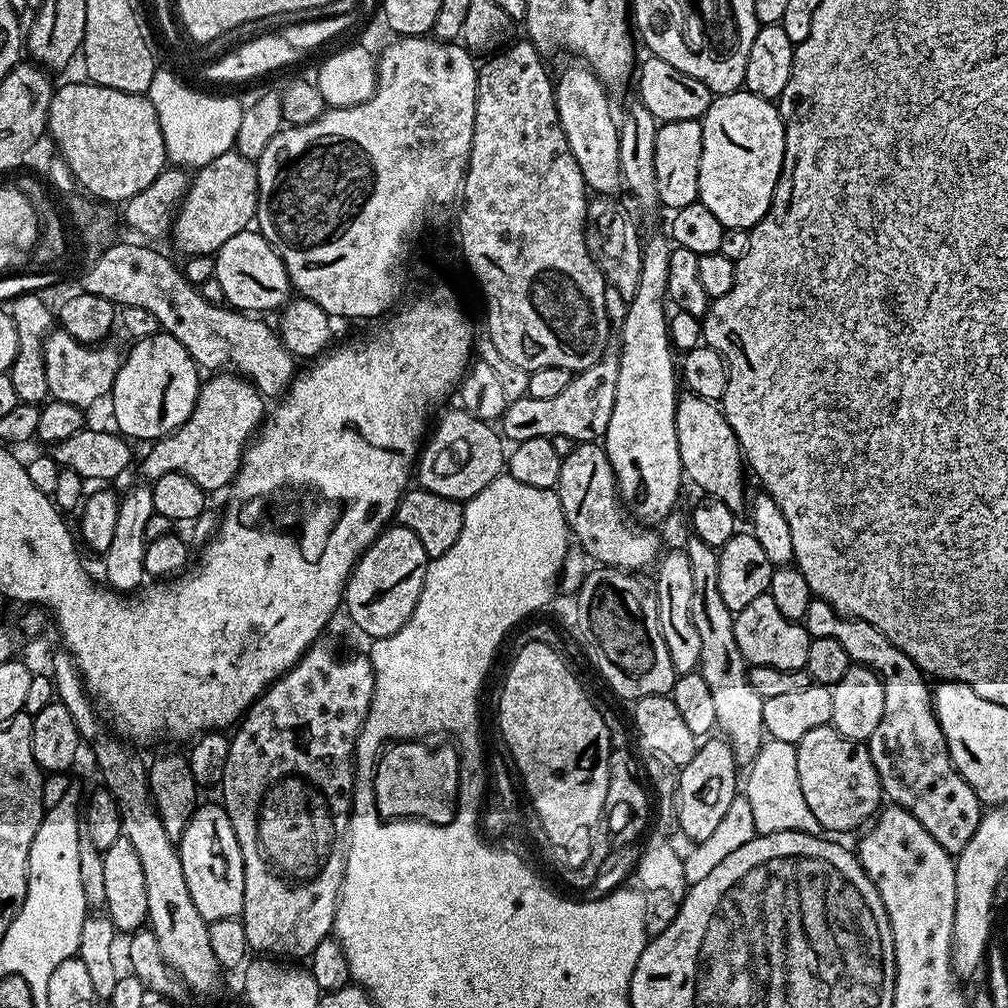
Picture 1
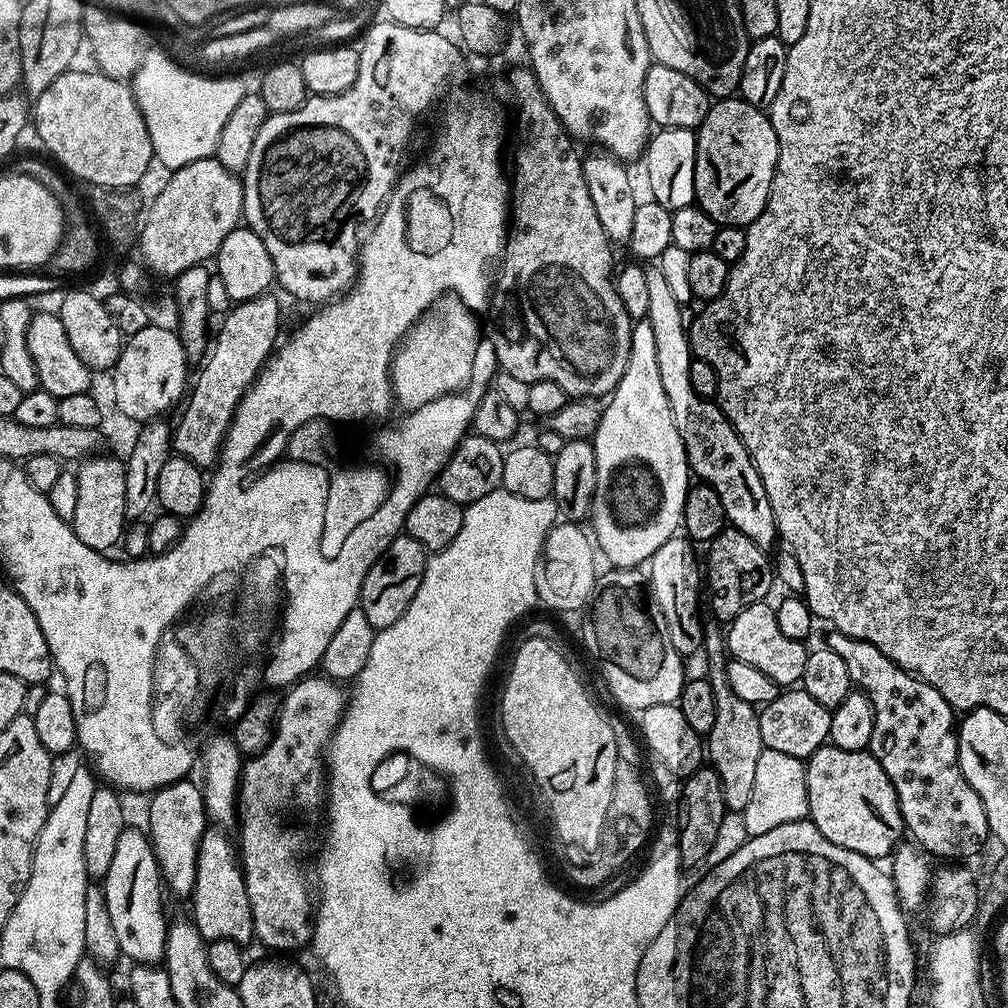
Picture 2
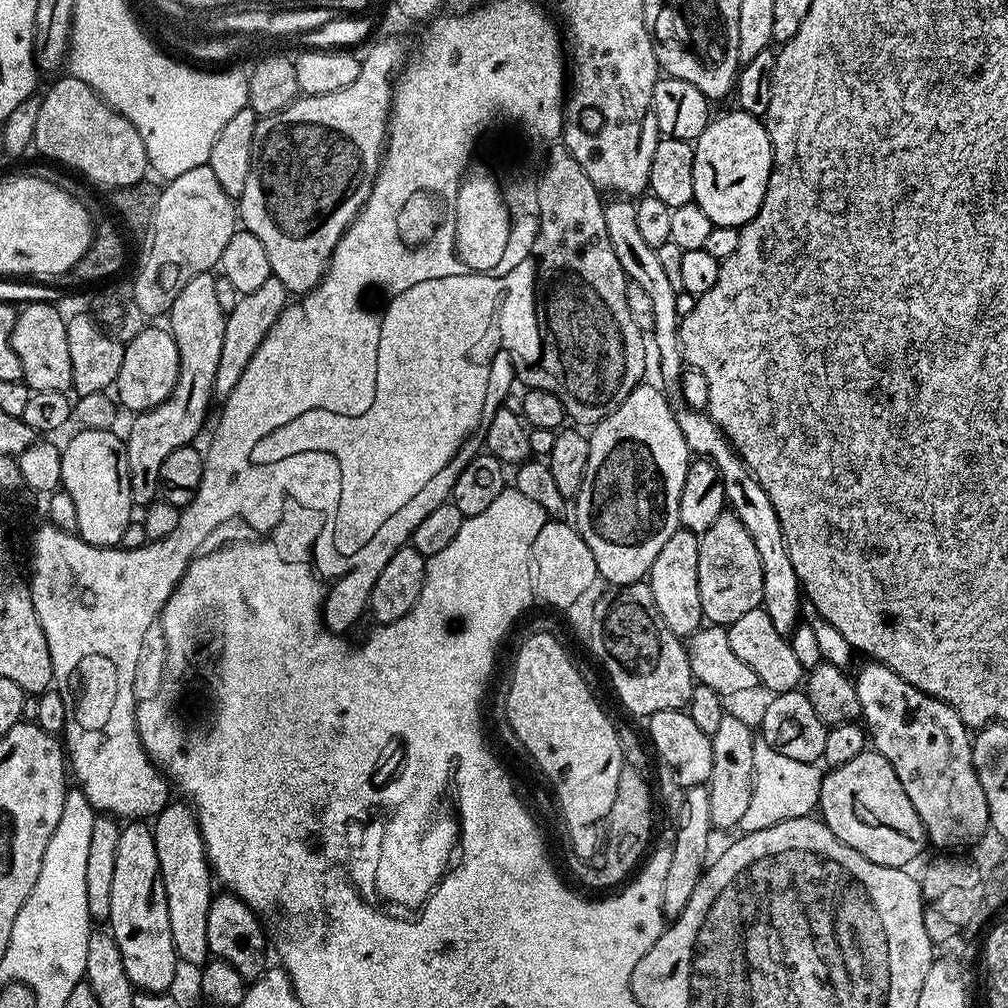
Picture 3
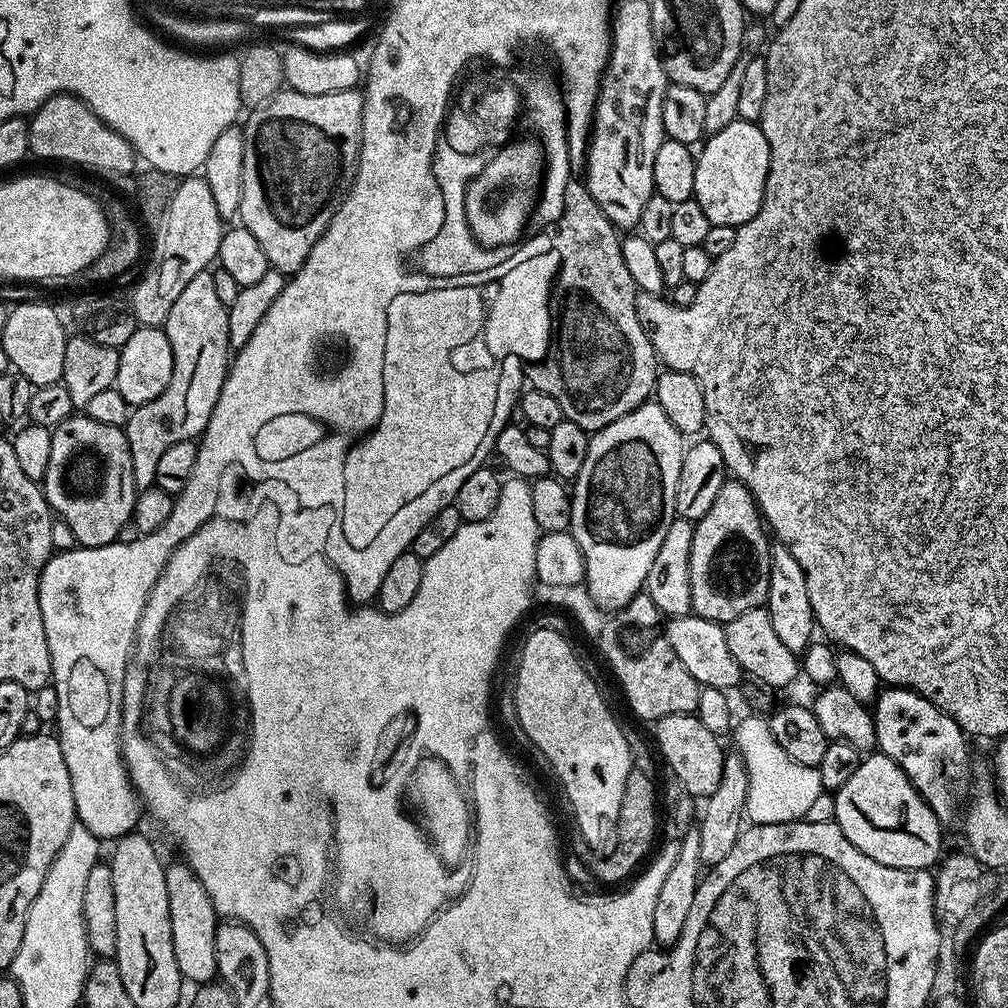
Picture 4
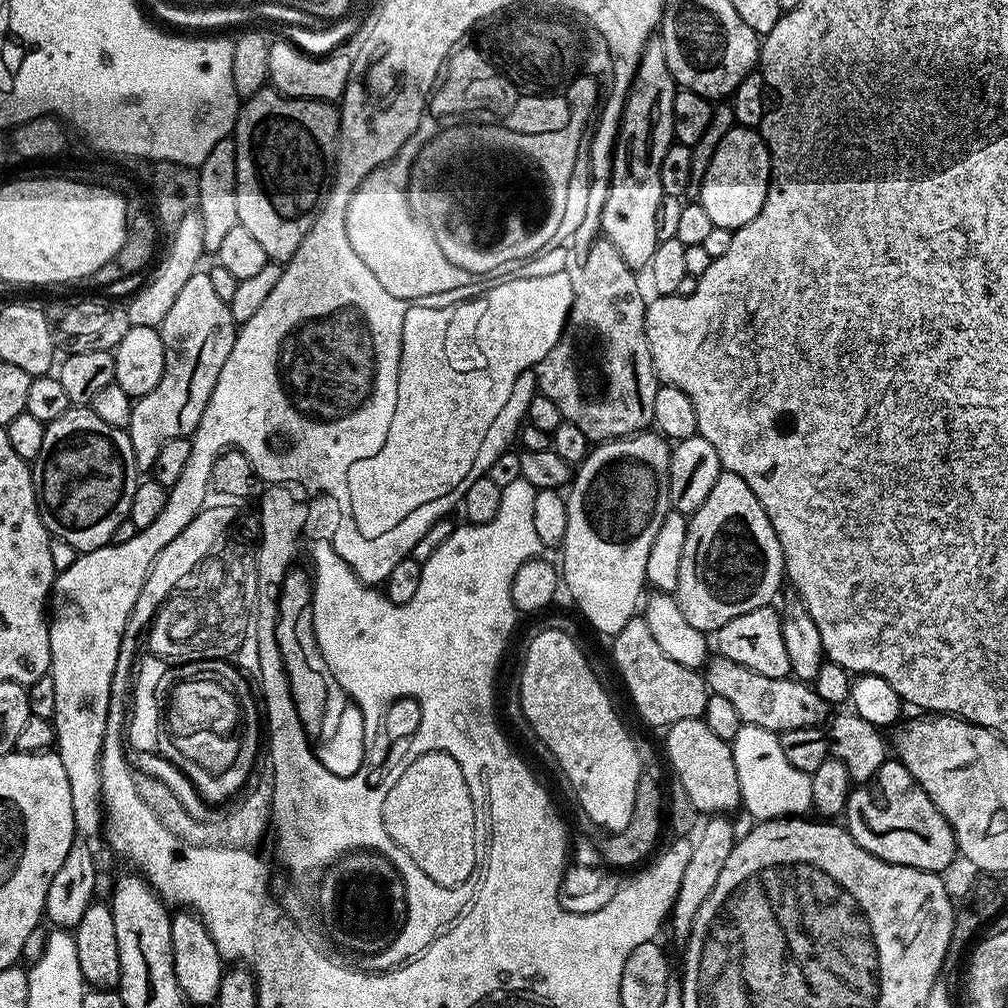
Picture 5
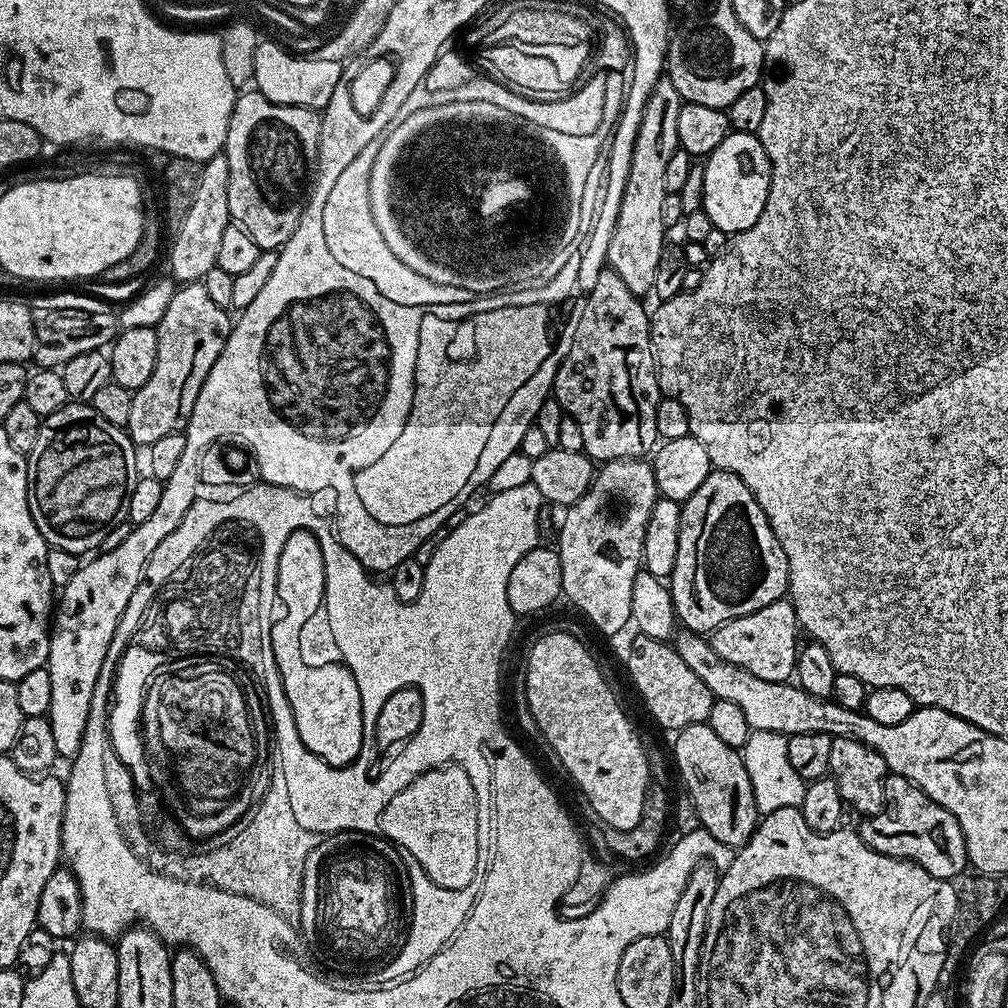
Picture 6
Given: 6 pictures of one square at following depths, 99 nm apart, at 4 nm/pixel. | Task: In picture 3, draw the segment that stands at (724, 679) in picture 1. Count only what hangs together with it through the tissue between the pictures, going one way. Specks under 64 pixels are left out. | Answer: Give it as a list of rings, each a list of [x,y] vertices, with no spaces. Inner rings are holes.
[[[725,714],[718,730],[712,735],[712,749],[714,750],[714,770],[710,774],[706,785],[710,798],[710,818],[713,829],[739,829],[742,817],[750,806],[752,793],[752,779],[754,778],[754,742],[757,737],[748,729],[744,720],[732,714]]]

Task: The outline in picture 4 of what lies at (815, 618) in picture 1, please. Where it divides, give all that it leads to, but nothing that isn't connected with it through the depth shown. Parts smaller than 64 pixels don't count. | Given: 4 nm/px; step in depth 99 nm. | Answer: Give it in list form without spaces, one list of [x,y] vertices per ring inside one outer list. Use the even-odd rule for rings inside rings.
[[[895,686],[885,687],[881,691],[871,713],[876,748],[902,766],[906,778],[910,778],[926,806],[934,810],[941,825],[948,826],[955,820],[957,823],[966,800],[964,779],[968,776],[969,743],[958,722],[934,706],[934,702],[922,698],[922,694]]]

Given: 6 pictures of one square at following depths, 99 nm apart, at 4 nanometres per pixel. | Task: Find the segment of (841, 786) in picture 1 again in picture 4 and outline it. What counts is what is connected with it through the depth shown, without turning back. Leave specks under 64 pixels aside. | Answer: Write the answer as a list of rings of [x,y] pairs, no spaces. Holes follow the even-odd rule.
[[[876,750],[865,755],[854,774],[834,793],[834,800],[834,823],[862,854],[874,858],[874,862],[895,868],[931,869],[941,859],[940,820],[926,806],[910,778],[906,778],[902,766],[883,752]]]

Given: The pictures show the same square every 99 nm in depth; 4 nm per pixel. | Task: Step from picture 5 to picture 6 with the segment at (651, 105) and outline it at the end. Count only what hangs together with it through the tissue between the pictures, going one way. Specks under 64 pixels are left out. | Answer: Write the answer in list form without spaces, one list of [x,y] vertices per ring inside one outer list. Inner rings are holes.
[[[661,78],[656,83],[644,107],[642,122],[634,142],[630,158],[630,170],[626,174],[626,186],[622,190],[622,204],[610,237],[607,267],[636,296],[644,298],[652,292],[654,278],[658,275],[658,258],[666,247],[664,240],[664,199],[669,199],[666,190],[666,166],[678,151],[678,110],[681,106],[678,90],[671,80]]]

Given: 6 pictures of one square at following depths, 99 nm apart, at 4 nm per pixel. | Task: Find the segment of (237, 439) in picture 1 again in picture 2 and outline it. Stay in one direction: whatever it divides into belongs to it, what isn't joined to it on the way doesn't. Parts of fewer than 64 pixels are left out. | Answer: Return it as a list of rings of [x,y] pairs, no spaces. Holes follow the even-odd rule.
[[[267,292],[254,299],[239,301],[223,317],[224,322],[211,345],[208,363],[199,372],[196,382],[193,381],[188,406],[174,428],[175,455],[185,456],[202,470],[211,469],[220,459],[220,449],[241,398],[251,388],[279,341],[280,304],[272,295]]]

